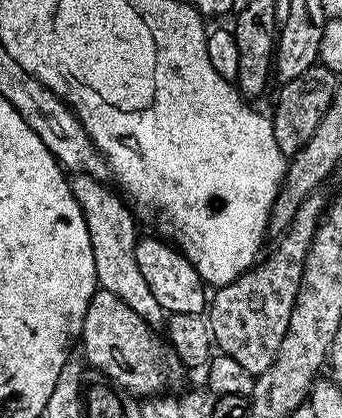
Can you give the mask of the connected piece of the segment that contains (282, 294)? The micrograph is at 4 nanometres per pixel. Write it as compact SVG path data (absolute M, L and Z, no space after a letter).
M309 198L300 205L292 225L281 232L279 239L282 240L275 245L266 263L260 263L236 281L217 288L208 303L208 322L217 350L244 365L244 369L256 377L276 361L280 341L284 341L284 333L288 333L288 321L296 305L304 263L320 222L320 207L318 211L314 202Z

